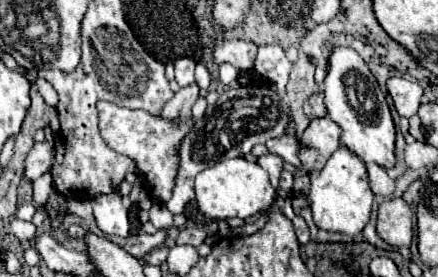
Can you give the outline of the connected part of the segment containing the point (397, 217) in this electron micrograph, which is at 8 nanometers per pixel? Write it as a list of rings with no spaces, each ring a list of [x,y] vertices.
[[[389,198],[379,204],[377,234],[391,246],[411,246],[413,214],[403,198]]]

